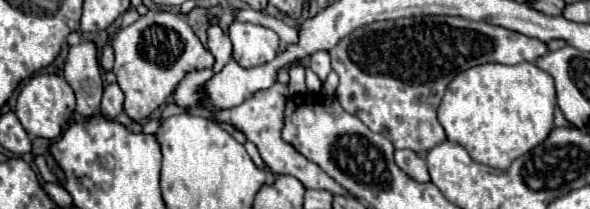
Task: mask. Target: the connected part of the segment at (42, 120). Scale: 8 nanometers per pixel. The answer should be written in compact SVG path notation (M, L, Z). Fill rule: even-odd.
M38 73L34 77L30 77L26 81L26 85L22 87L18 99L16 99L16 117L20 119L22 127L36 137L46 137L46 139L54 139L62 133L62 129L68 123L68 117L72 115L76 105L76 97L72 87L68 85L68 81L62 75L56 73Z

